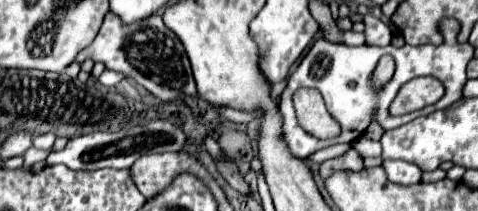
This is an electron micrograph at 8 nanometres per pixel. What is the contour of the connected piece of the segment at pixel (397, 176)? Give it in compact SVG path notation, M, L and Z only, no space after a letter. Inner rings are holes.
M384 161L382 165L386 169L388 179L398 185L412 185L412 183L418 183L422 177L420 167L408 161Z

